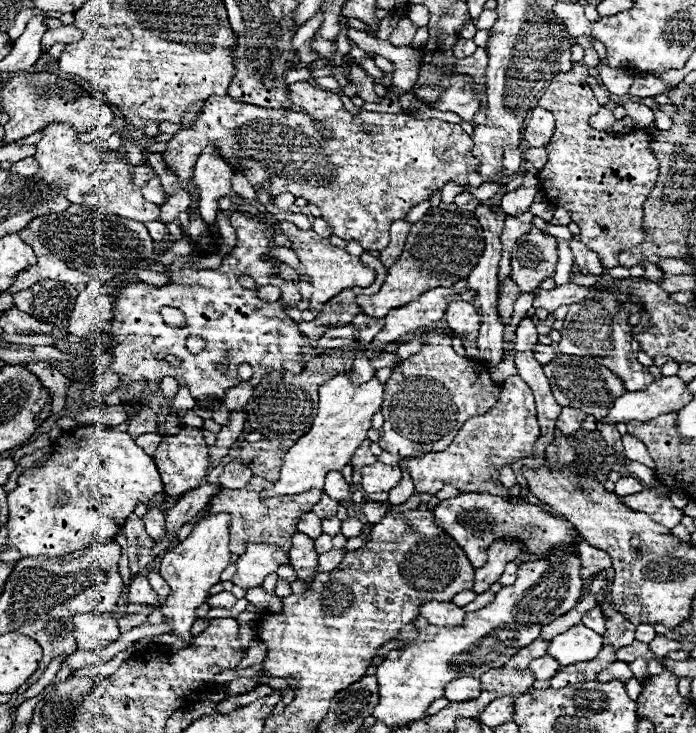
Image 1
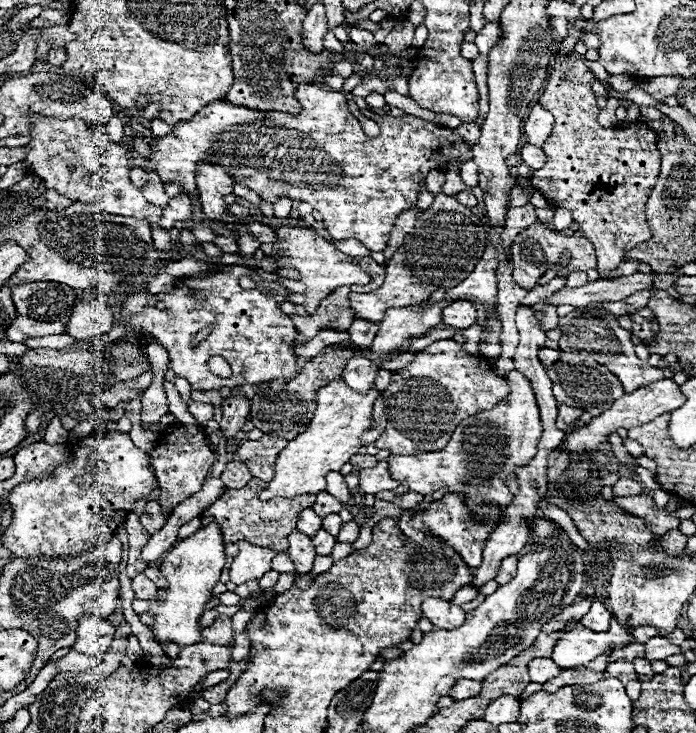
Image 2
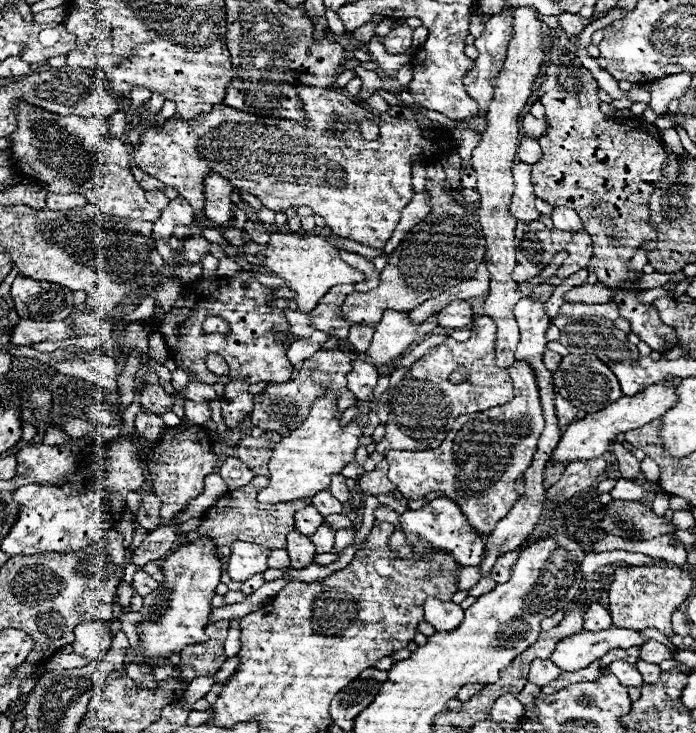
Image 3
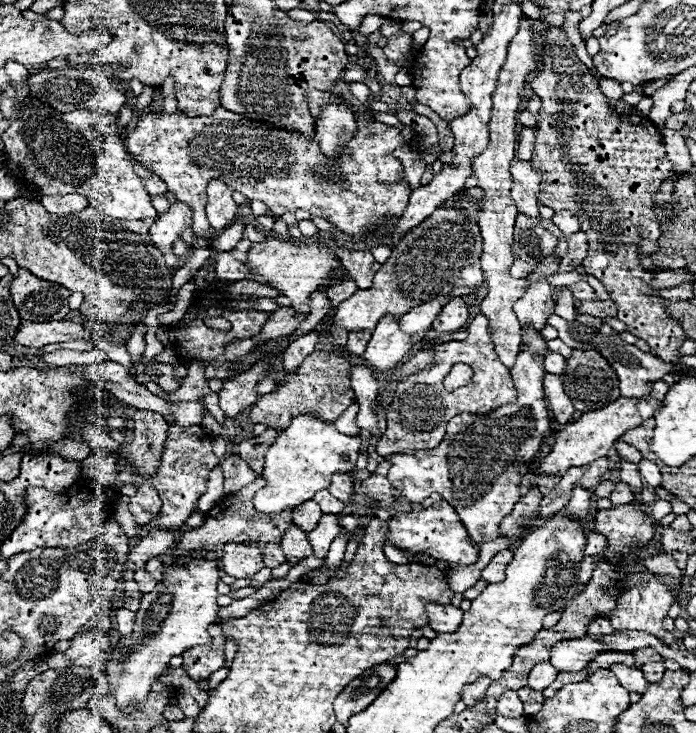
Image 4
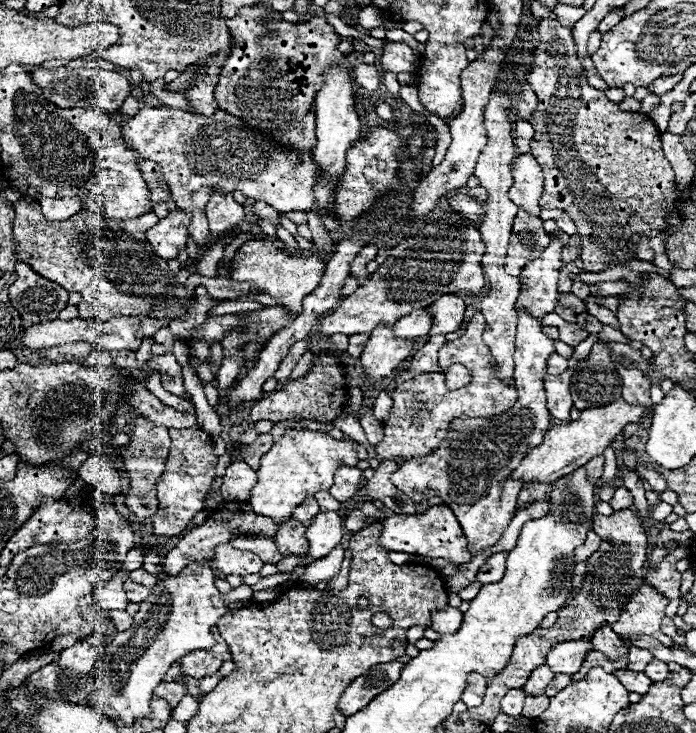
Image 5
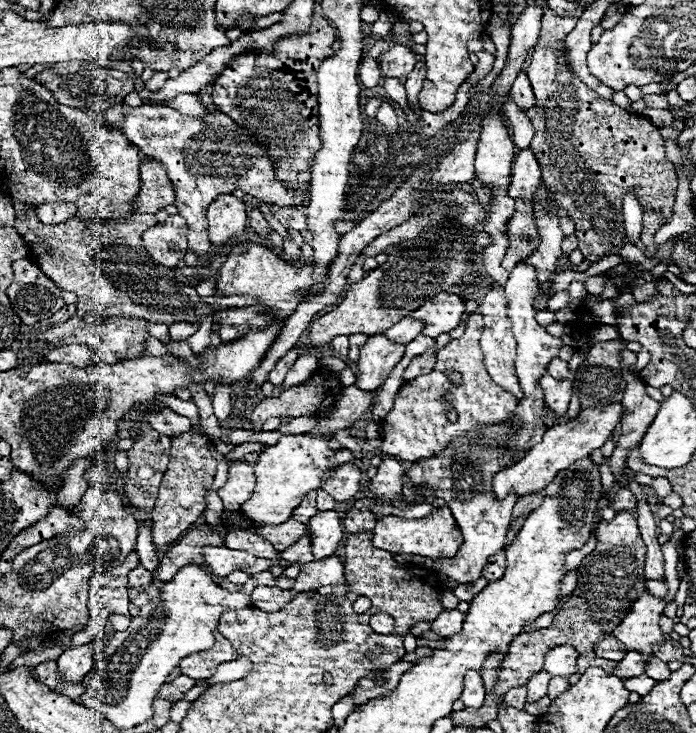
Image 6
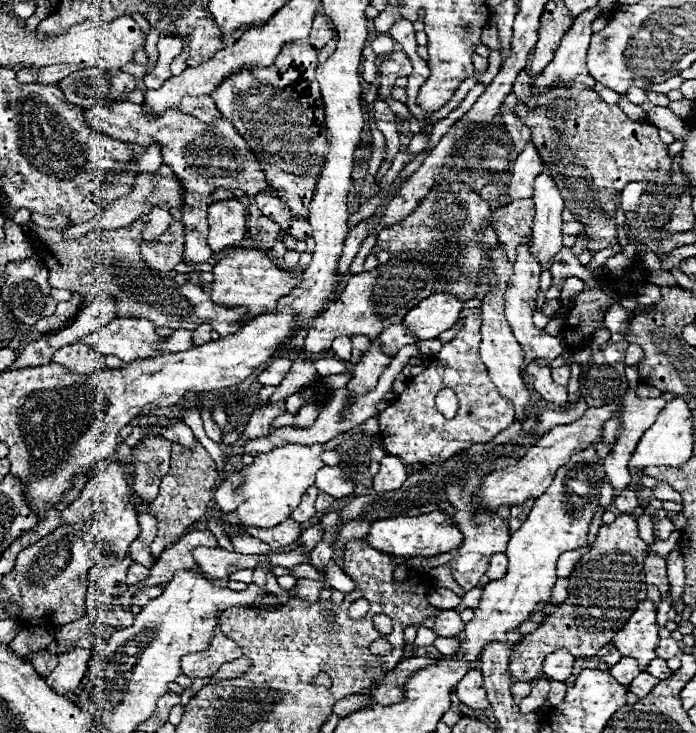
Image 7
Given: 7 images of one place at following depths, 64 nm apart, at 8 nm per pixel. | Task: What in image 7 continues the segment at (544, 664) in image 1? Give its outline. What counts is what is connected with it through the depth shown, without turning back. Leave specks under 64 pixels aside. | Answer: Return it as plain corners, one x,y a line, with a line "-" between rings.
538,676
534,680
534,688
530,692
530,696
526,696
526,700
522,700
520,704
520,712
522,714
530,714
536,712
548,698
548,678
546,676

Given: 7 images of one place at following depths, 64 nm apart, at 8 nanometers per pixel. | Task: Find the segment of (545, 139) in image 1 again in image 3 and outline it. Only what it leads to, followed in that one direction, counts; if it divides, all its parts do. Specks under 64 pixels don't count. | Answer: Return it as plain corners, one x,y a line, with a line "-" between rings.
540,102
530,106
530,112
522,118
522,128
524,128
524,134
534,140
540,140
546,134
546,114

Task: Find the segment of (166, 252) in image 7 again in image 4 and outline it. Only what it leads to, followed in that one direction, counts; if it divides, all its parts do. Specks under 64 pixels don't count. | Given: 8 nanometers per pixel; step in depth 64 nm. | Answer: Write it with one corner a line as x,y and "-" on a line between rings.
174,202
162,216
156,218
156,222
150,228
150,238
154,246
158,246
162,252
172,250
172,242
180,238
180,232
192,224
192,212
188,204

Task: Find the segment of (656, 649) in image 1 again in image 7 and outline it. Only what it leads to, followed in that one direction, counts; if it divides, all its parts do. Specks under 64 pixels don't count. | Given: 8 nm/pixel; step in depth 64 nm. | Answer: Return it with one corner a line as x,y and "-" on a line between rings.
624,656
618,664
614,664
614,666
610,668
610,674
612,674
622,686
628,686
630,680
632,680
634,676
638,676
638,672
640,672
640,668
638,668
638,664
636,664
636,660
634,660
632,656

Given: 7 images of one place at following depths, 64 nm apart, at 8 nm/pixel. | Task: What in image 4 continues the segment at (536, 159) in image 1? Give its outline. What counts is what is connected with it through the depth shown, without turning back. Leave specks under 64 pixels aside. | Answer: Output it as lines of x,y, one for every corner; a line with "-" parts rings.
528,128
520,130
517,154
520,160
532,160
532,154
534,154
534,130
528,130

